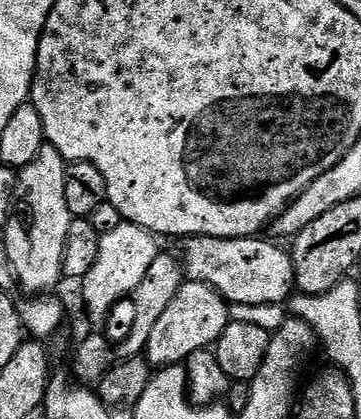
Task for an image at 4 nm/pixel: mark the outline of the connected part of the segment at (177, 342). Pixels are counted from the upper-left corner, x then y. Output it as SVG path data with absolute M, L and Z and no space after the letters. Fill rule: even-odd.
M188 280L177 291L173 303L169 303L165 315L161 315L161 319L157 319L153 326L145 350L146 360L155 367L183 365L194 352L210 350L232 320L230 311L228 302L213 286L204 280Z

